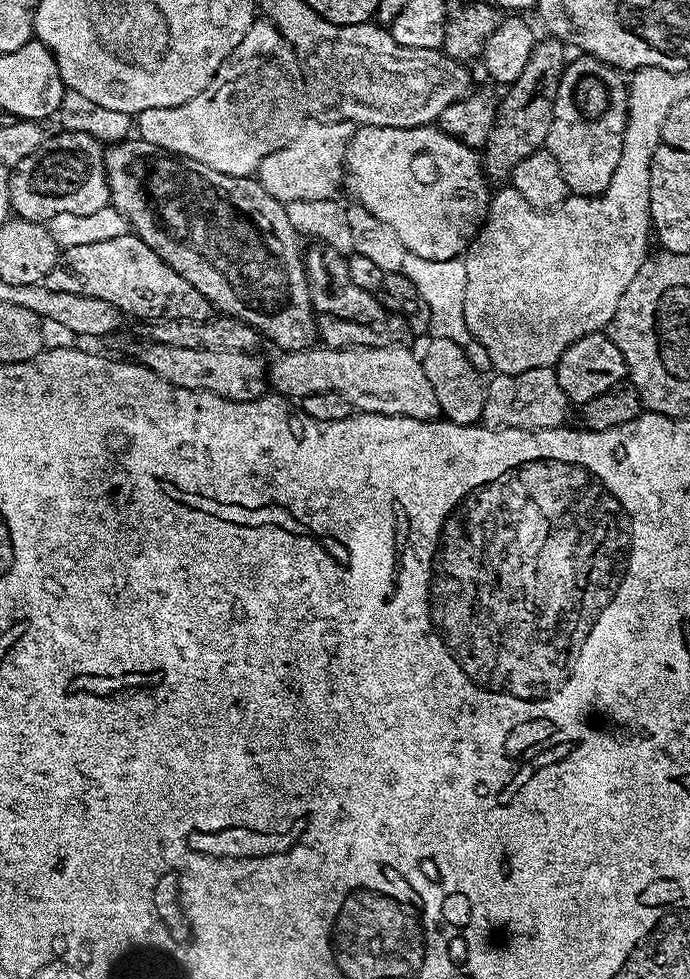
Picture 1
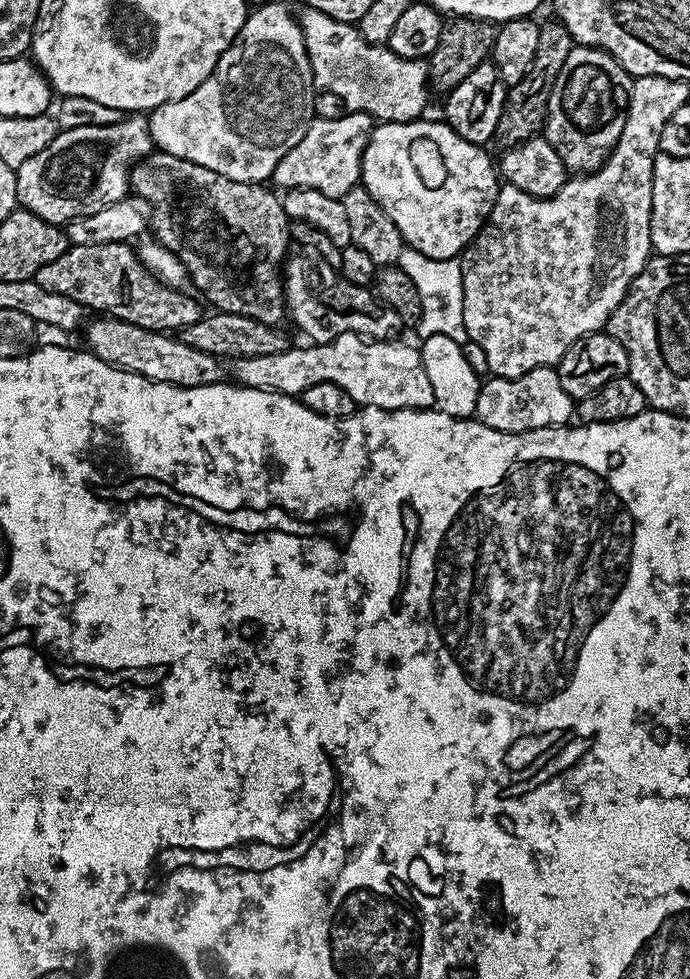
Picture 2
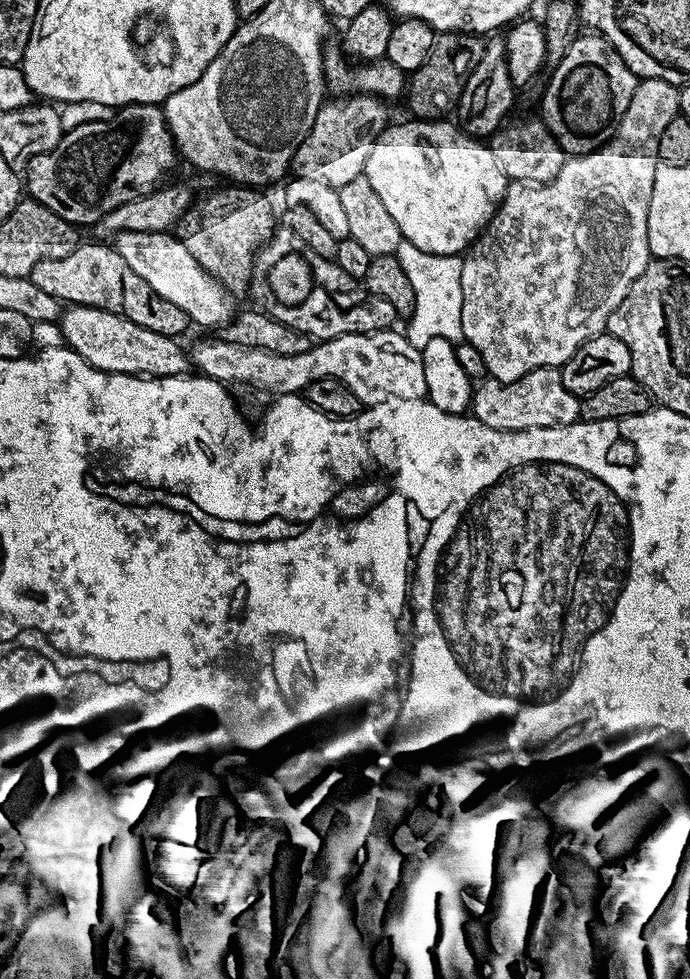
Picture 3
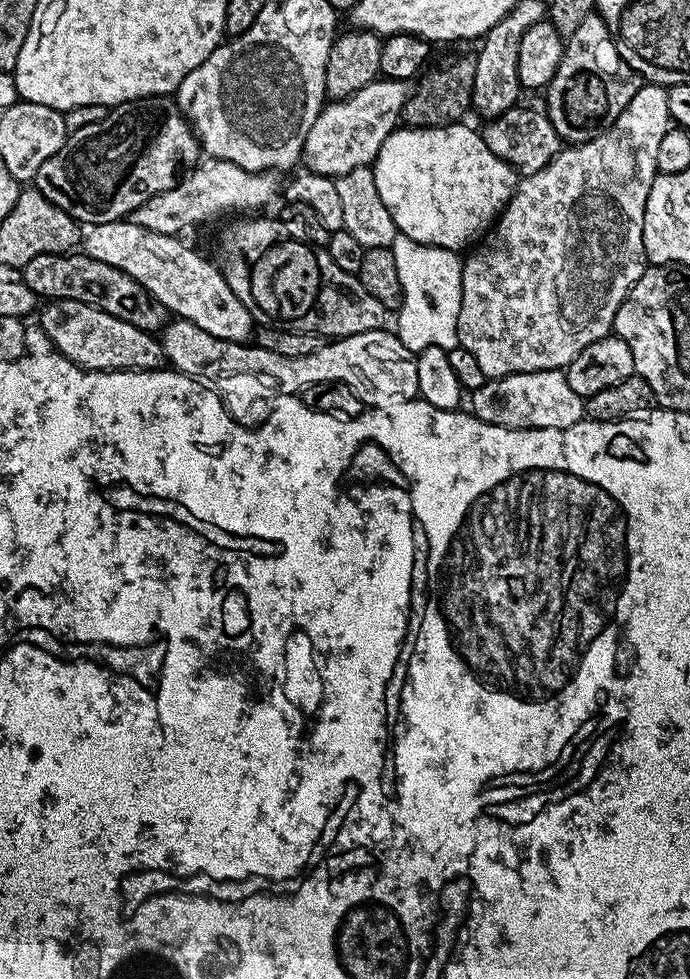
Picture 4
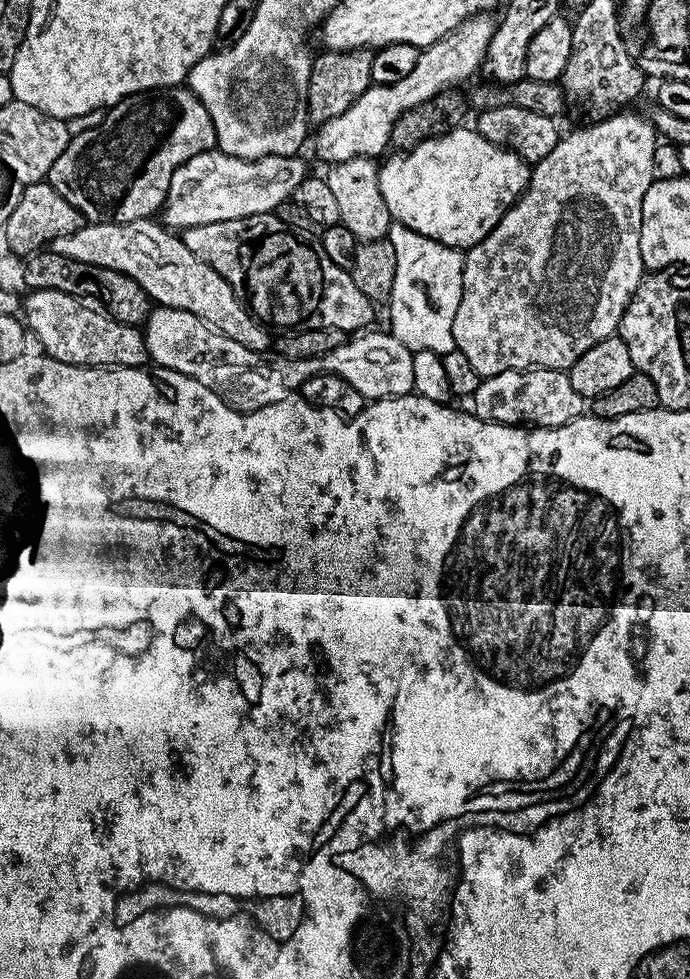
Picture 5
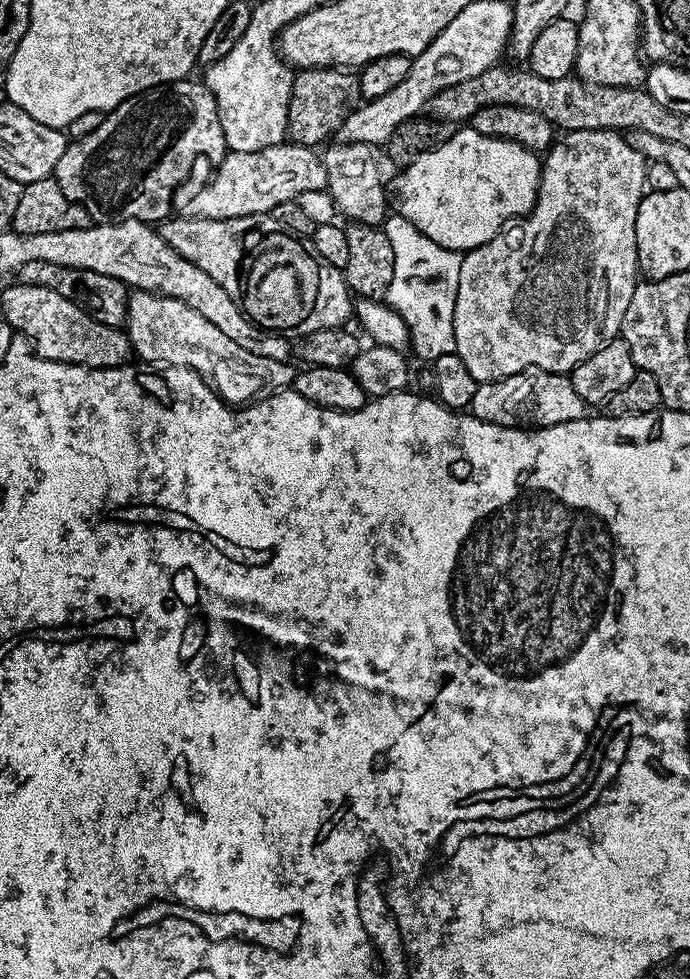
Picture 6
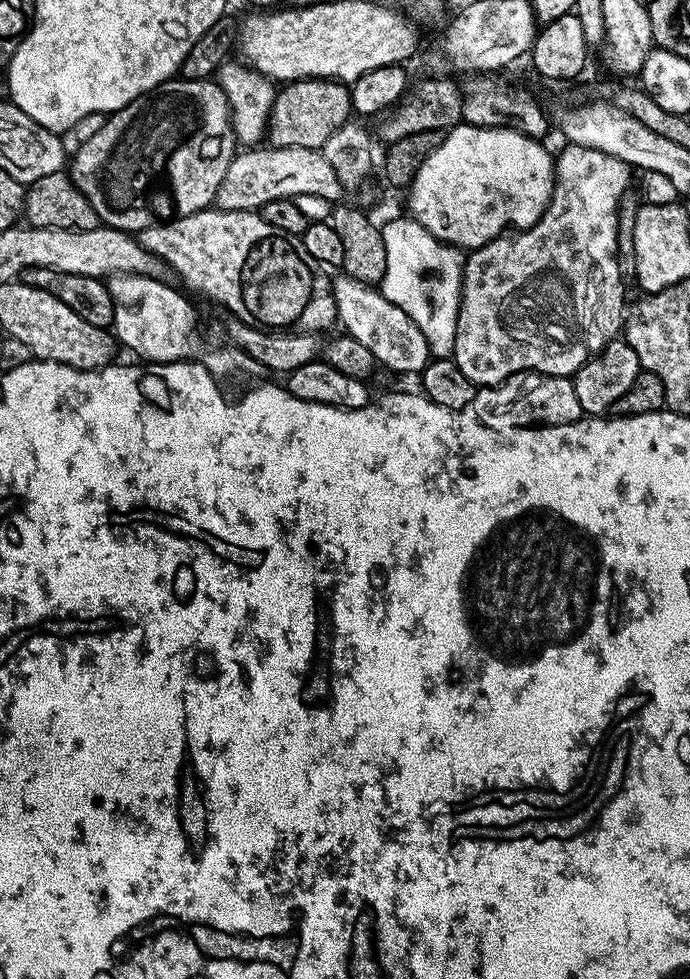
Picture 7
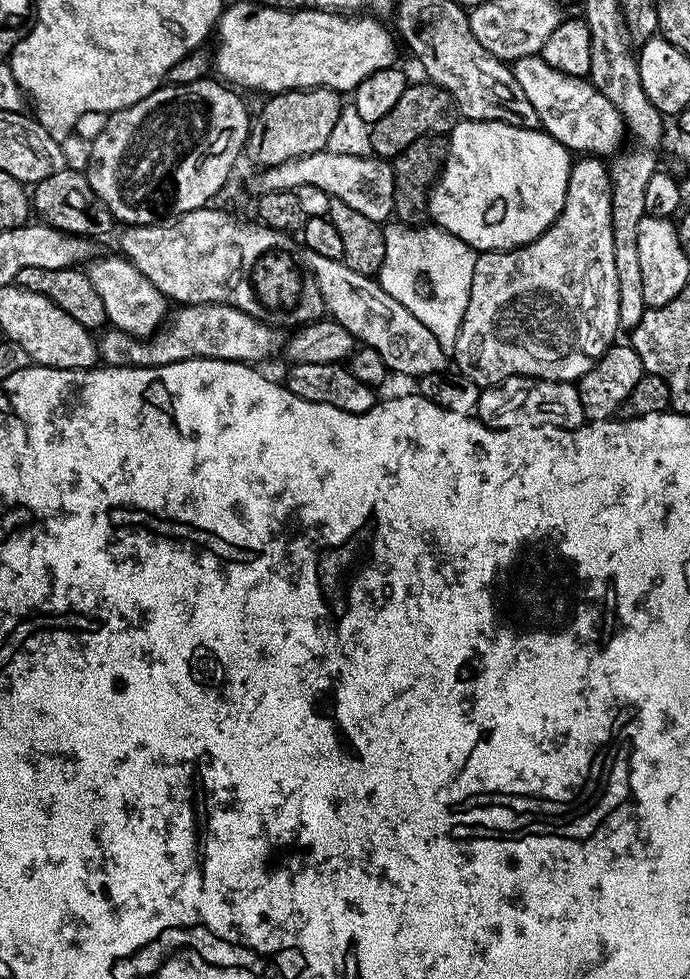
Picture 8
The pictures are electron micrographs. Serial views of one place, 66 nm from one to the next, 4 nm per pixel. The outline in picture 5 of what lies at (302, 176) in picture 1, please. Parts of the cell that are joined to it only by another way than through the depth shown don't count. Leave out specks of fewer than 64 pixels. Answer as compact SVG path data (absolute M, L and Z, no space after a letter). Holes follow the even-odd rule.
M488 14L470 17L456 31L423 49L414 70L410 70L402 82L373 84L364 91L362 98L358 98L358 102L354 102L354 106L350 106L350 110L342 110L338 118L330 118L319 125L314 132L317 158L331 166L350 158L383 157L384 147L387 149L392 143L394 122L398 122L403 112L434 98L439 92L455 89L463 80L481 71L486 46L490 46L490 38L496 29L496 20L490 17Z

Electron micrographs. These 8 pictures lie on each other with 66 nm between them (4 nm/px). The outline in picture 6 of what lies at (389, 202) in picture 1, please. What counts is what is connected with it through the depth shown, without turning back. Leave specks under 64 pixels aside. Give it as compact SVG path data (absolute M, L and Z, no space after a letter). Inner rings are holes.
M464 126L446 143L431 148L429 152L423 152L401 171L404 173L396 180L394 208L419 232L426 234L430 242L438 242L438 246L463 254L469 248L477 248L490 242L490 238L498 235L509 222L531 212L540 189L541 163L541 157L537 153L523 148L521 144L490 138L486 134L478 134L471 126Z

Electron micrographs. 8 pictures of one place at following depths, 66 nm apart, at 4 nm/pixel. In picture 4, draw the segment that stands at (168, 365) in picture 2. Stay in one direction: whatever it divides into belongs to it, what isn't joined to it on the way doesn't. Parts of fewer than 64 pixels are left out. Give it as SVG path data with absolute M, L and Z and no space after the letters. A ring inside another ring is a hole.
M54 300L39 309L39 316L41 330L52 339L51 347L82 369L93 372L151 372L165 363L164 348L153 333L138 330L138 326L130 326L130 322L122 322L122 318L114 318L114 314L106 314L93 305Z

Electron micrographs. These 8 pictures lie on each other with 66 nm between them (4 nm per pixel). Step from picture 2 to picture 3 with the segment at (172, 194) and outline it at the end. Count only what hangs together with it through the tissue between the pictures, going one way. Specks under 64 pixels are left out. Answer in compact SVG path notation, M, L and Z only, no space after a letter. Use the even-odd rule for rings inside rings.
M228 186L232 188L220 188L217 192L212 192L209 196L204 196L200 201L197 202L196 205L193 203L191 207L187 209L181 215L178 223L174 228L174 235L176 239L182 242L182 246L186 246L186 250L190 250L190 254L194 256L194 262L198 262L198 266L202 266L202 270L206 270L206 274L210 274L215 278L215 280L220 283L220 285L230 294L237 294L236 292L244 292L247 293L250 288L250 256L248 260L248 252L255 253L257 250L264 247L265 244L268 243L269 240L272 239L272 233L276 231L278 227L278 216L272 213L272 204L267 200L266 197L263 196L263 191L253 190L248 186Z

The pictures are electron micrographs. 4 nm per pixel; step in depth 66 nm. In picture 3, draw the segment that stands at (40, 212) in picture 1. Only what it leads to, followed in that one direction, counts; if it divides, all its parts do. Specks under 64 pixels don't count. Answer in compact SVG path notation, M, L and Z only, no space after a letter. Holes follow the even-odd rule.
M125 104L115 109L106 122L86 122L86 126L78 126L74 130L65 132L64 137L58 142L58 146L54 146L54 150L50 150L46 154L38 154L38 158L31 160L26 169L26 192L31 199L42 202L42 206L54 210L54 214L66 218L66 222L77 226L85 226L84 224L96 226L99 225L102 217L110 214L110 210L118 210L118 206L126 206L126 202L134 202L134 198L156 191L158 185L163 181L160 179L175 166L176 160L178 161L178 149L168 129L163 107L159 104Z

